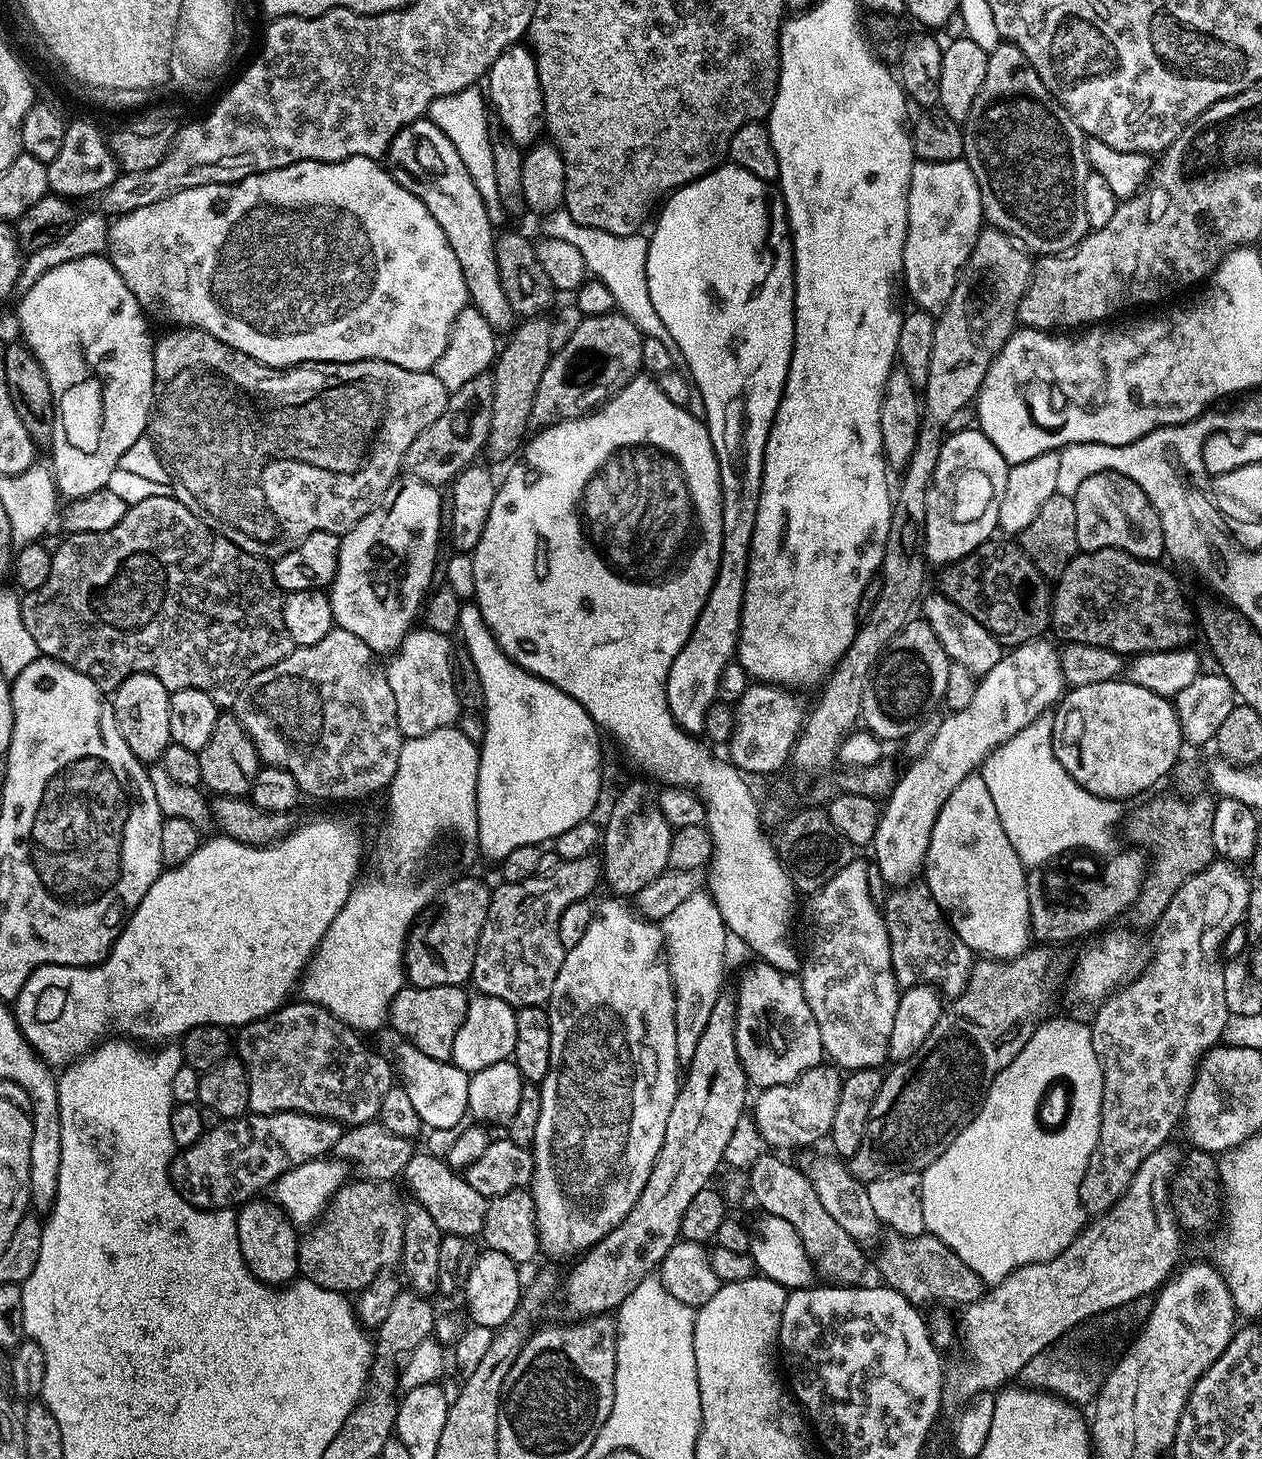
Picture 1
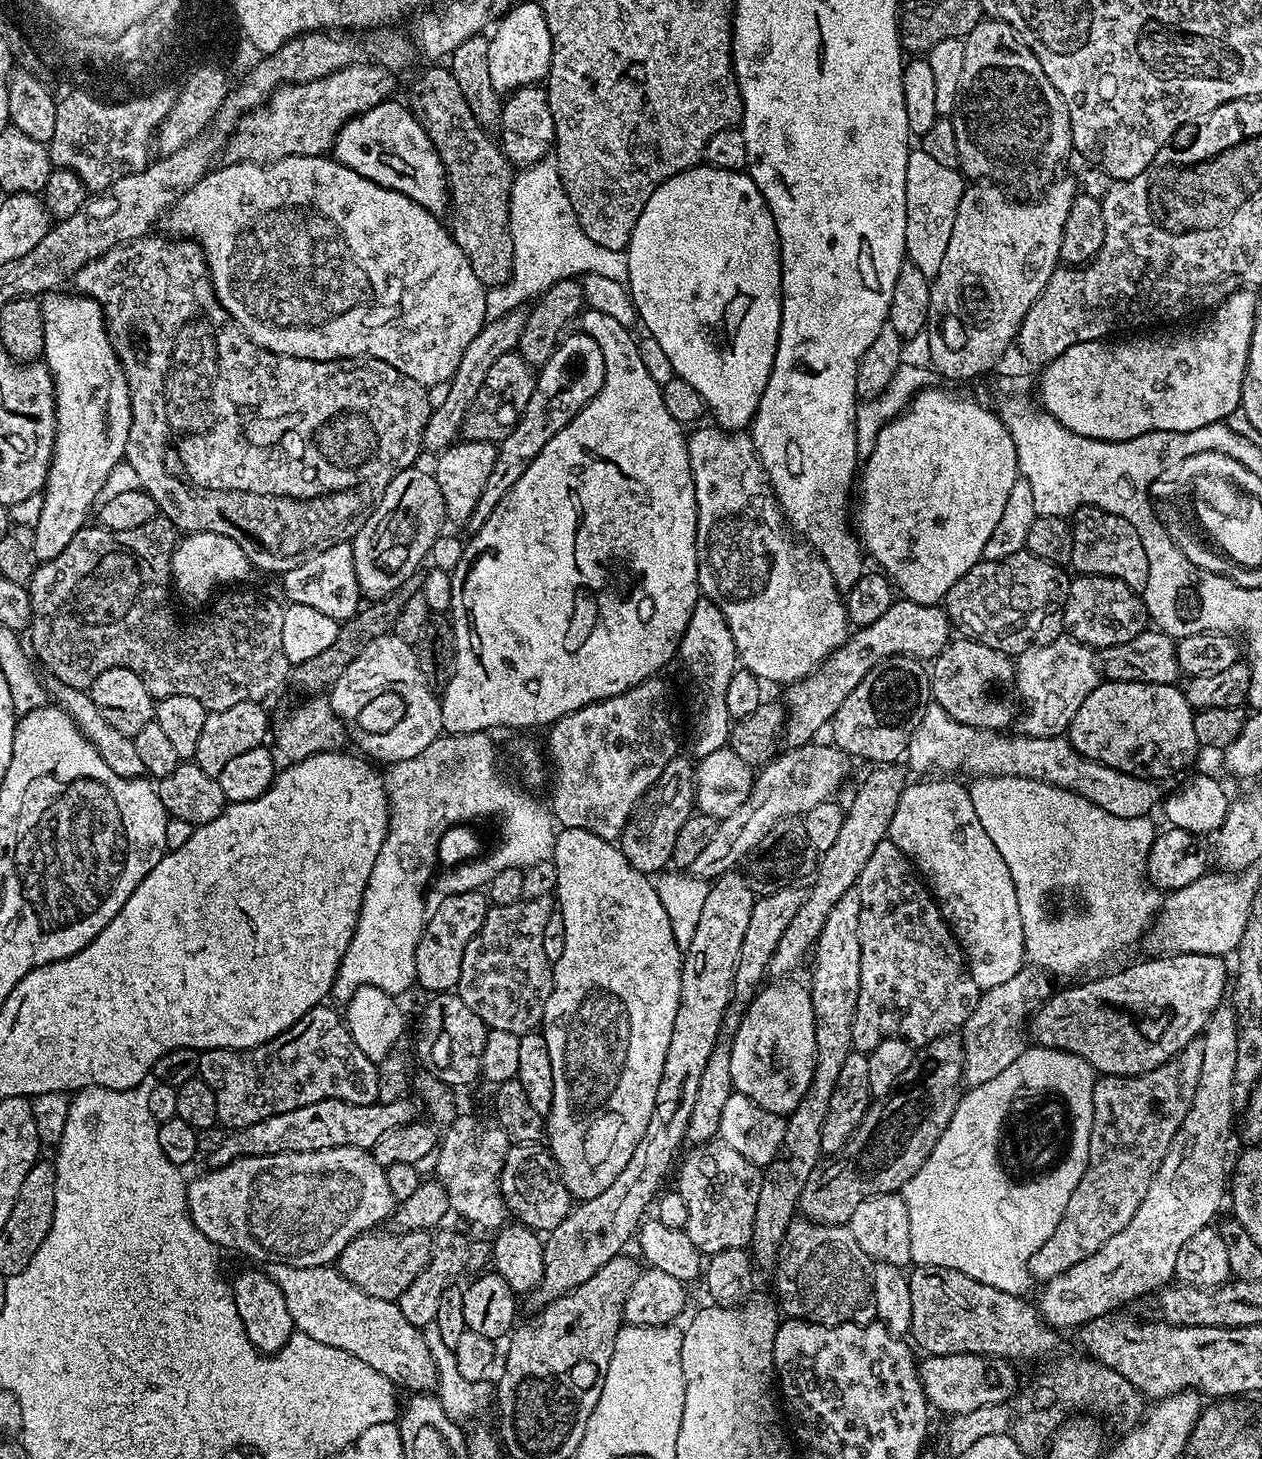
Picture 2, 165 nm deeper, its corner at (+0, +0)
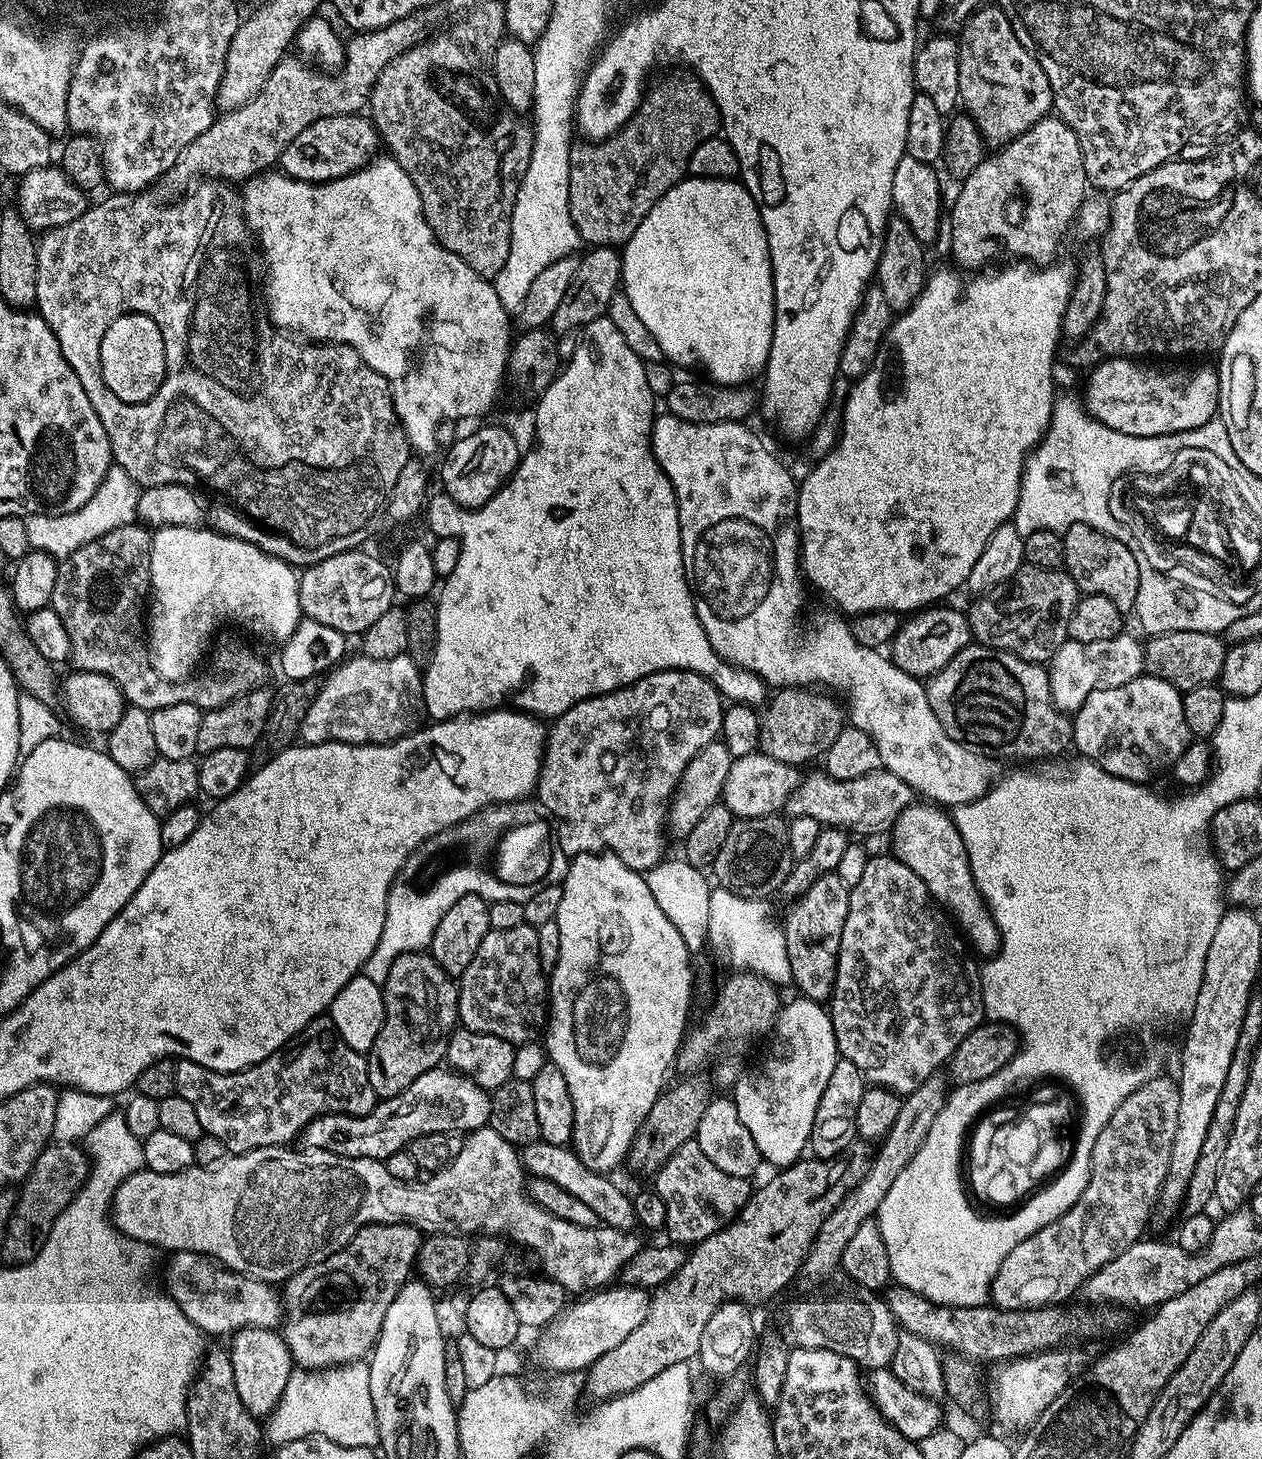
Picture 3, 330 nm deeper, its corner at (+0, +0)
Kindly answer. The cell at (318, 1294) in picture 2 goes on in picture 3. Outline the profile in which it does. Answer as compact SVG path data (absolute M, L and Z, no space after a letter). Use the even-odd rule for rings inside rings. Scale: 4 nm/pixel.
M174 1252L167 1258L163 1287L182 1314L209 1337L227 1337L243 1328L275 1329L281 1323L282 1300L273 1285L225 1268L197 1252Z

